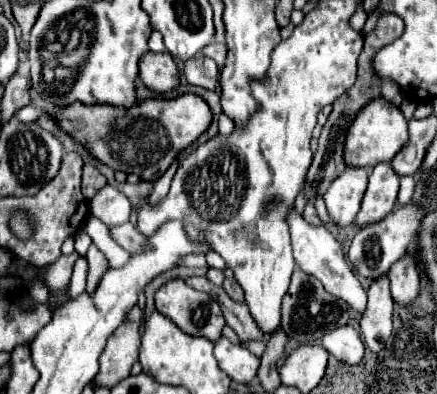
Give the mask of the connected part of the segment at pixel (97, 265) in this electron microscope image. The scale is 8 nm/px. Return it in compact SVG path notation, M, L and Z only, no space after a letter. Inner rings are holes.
M91 244L90 248L88 248L86 258L88 258L88 264L90 264L86 290L88 290L88 292L94 292L94 288L98 286L98 280L102 278L102 274L104 274L106 268L108 268L108 260L106 260L106 256L104 256L94 244Z

